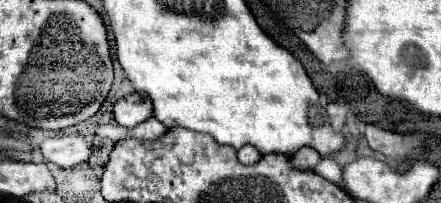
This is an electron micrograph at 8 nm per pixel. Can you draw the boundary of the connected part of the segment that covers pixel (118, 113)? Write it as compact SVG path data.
M137 91L119 99L113 107L113 117L121 127L135 127L151 117L149 97Z

